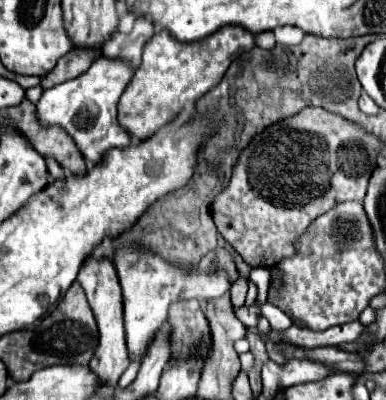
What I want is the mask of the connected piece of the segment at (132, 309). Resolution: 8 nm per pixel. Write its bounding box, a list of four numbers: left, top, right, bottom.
[115,246,229,356]

